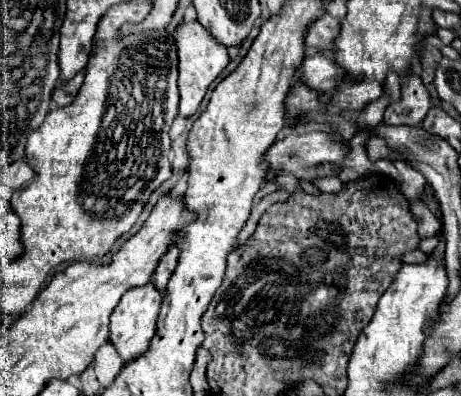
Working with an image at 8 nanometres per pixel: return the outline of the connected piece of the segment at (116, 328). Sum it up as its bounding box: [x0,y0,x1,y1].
[110,283,162,363]

